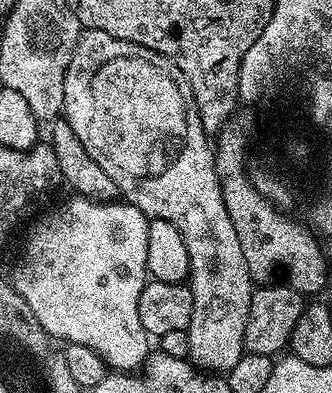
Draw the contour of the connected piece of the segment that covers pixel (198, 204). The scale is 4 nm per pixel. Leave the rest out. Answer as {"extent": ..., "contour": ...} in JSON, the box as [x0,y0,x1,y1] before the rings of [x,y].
{"extent":[62,30,256,374],"contour":[[[86,30],[78,37],[78,45],[74,47],[72,58],[68,62],[68,70],[64,78],[64,102],[62,103],[64,119],[70,123],[72,130],[76,130],[76,138],[84,142],[84,150],[96,158],[96,163],[107,172],[108,178],[116,182],[118,196],[132,206],[136,206],[150,220],[163,220],[172,222],[176,230],[184,238],[184,246],[188,246],[188,258],[190,259],[190,275],[188,287],[192,298],[192,314],[190,315],[190,326],[186,329],[188,334],[189,361],[195,368],[207,374],[225,374],[240,362],[244,354],[246,343],[244,342],[244,326],[248,326],[248,306],[252,306],[252,294],[256,287],[256,281],[250,275],[248,262],[244,258],[244,250],[240,250],[240,238],[236,238],[236,226],[232,226],[232,218],[224,206],[224,194],[220,190],[220,182],[214,165],[214,148],[212,140],[204,130],[200,122],[200,114],[196,110],[194,95],[190,89],[188,78],[184,78],[180,66],[176,66],[164,54],[156,54],[156,50],[148,50],[139,44],[124,42],[112,38],[110,34],[104,34],[104,30]]]}

